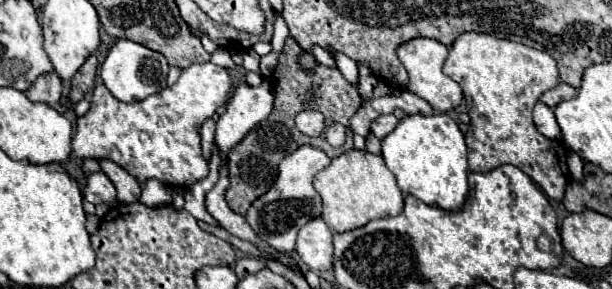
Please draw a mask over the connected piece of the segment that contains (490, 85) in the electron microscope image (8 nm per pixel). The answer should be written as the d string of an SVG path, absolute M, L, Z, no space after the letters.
M467 32L461 34L455 44L449 48L449 56L445 60L443 72L453 78L465 94L471 126L465 136L469 148L469 168L471 172L489 172L503 164L513 164L523 170L533 182L551 198L561 202L565 194L565 184L569 182L569 170L565 166L565 146L557 140L549 140L537 132L535 124L531 122L531 110L541 98L543 92L555 88L559 84L559 72L555 60L547 52L539 52L525 44L517 44L511 40L499 40L485 34Z

